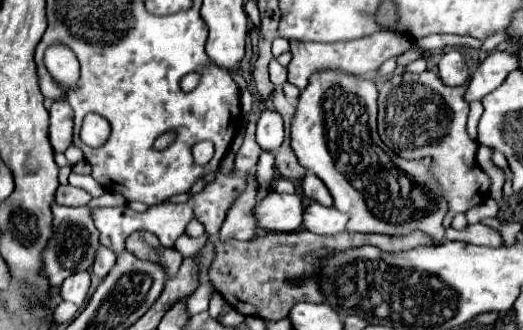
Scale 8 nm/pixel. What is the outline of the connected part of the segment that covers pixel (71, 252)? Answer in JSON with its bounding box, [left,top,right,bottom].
[43,192,127,286]

